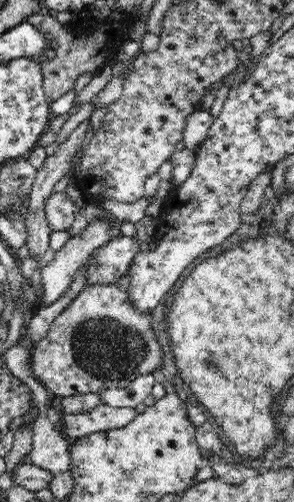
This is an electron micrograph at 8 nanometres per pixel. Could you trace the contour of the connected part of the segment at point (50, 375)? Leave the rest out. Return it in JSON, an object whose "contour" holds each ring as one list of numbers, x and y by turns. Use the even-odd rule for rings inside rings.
{"contour":[[126,273,115,284,88,284,71,302,70,306,58,315,51,324,47,336,31,347,29,364,32,372,48,391,51,397,69,397,77,394,97,393,103,388,115,389,129,386,141,374,152,374,163,362,161,342,153,332,151,313,134,310,130,305,128,287,131,278]]}

